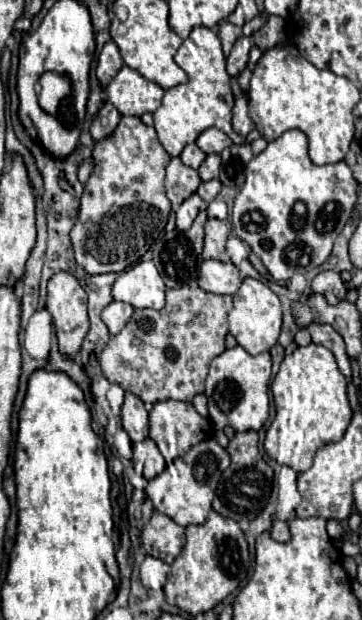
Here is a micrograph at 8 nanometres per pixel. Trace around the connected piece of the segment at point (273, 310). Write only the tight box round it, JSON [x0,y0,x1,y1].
[227,278,281,356]

